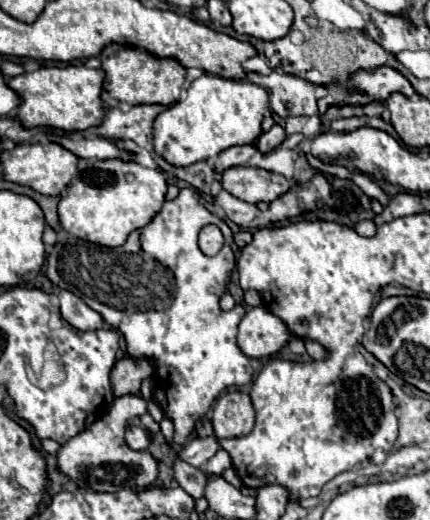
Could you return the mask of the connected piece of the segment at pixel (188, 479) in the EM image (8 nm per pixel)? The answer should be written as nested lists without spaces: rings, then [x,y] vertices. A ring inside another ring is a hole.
[[[174,460],[174,478],[178,480],[180,488],[186,490],[192,498],[204,496],[206,486],[206,472],[200,468],[194,468],[182,460]]]

